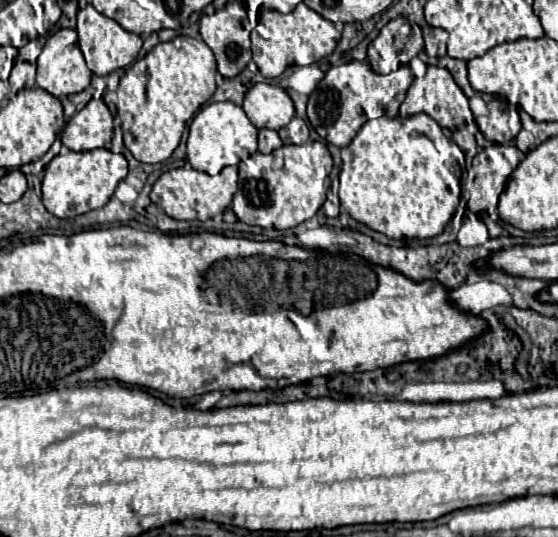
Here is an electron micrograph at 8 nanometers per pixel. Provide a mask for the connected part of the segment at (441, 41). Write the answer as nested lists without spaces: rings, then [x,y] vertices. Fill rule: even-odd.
[[[428,26],[428,34],[424,34],[424,50],[430,58],[442,58],[446,56],[446,40],[448,34],[442,28],[430,28]]]

